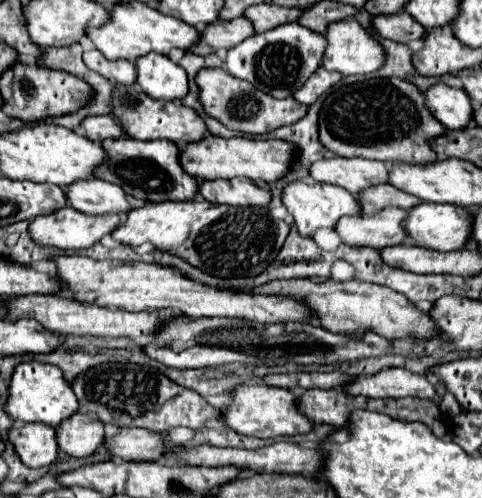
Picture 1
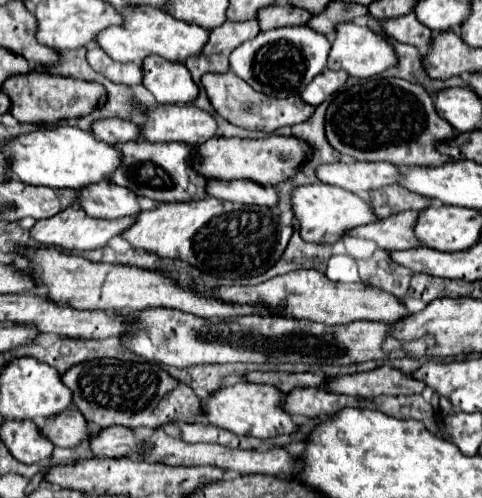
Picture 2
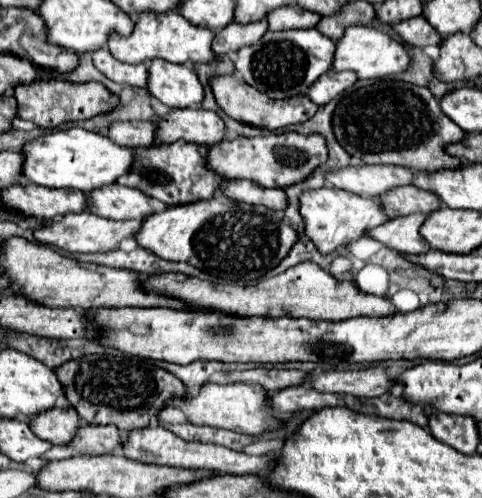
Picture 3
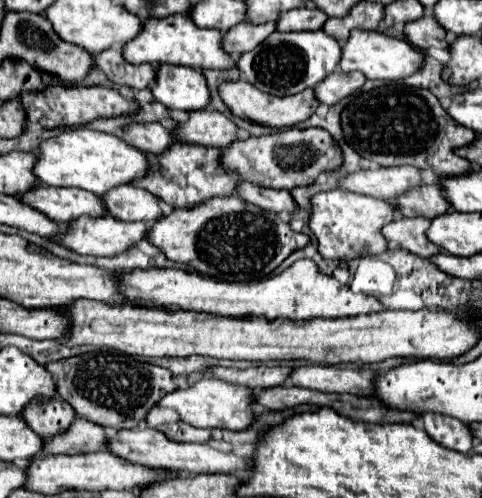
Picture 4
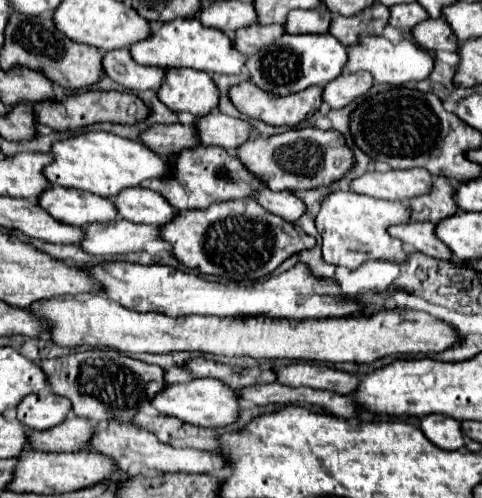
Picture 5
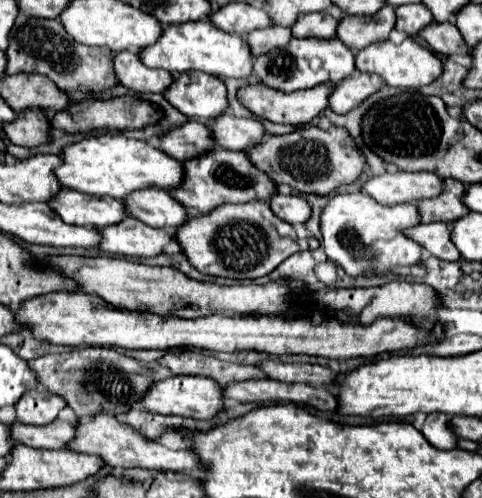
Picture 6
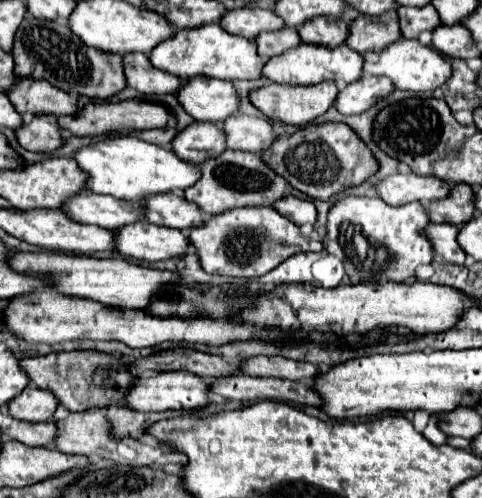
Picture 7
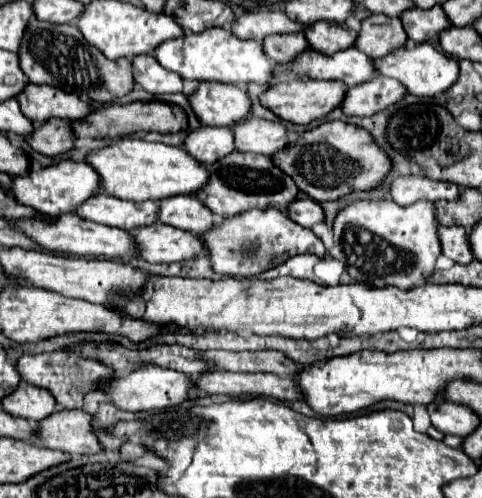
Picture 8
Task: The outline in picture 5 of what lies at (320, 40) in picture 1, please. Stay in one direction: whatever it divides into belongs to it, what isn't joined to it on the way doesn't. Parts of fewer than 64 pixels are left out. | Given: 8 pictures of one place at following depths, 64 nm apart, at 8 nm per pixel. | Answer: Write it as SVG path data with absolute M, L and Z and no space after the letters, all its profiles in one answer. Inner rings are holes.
M286 34L278 42L274 42L270 48L262 48L260 52L248 56L246 68L250 70L252 82L272 94L294 94L300 92L312 84L324 86L336 76L344 72L348 64L348 50L332 36L332 34Z

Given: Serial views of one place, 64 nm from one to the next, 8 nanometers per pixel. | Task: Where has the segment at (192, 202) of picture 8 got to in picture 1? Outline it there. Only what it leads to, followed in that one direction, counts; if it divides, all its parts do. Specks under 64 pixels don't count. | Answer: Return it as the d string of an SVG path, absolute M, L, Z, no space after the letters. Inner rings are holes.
M92 178L92 180L80 180L80 184L72 184L66 190L68 196L68 204L72 208L76 208L78 212L84 214L128 214L132 210L126 192L116 186L116 184L108 184L104 180Z

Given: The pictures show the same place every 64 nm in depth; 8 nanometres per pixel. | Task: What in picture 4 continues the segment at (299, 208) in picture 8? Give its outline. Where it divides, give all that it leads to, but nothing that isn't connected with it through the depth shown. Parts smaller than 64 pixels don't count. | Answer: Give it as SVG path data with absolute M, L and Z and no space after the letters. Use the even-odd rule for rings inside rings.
M242 182L236 190L236 194L240 198L244 198L246 202L252 202L264 210L270 210L270 212L288 212L292 214L298 204L296 200L292 198L292 194L288 190L268 190L268 188L262 188L262 186L256 186L256 184L250 184L250 182Z

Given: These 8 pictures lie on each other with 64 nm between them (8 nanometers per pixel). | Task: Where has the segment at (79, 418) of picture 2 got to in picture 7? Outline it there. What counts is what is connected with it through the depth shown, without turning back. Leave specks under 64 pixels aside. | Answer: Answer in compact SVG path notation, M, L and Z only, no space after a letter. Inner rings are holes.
M28 384L28 388L24 388L24 392L16 396L16 400L8 402L8 412L18 420L48 422L52 420L56 406L58 400L56 396L52 396L52 392Z

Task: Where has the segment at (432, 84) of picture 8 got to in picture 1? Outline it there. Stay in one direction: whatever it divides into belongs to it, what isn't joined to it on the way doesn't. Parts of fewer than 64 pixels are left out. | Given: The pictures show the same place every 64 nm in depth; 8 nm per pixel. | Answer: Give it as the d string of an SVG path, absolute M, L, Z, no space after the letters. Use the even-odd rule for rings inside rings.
M340 20L328 26L328 48L322 66L344 76L372 74L384 66L384 46L368 34L356 20Z

